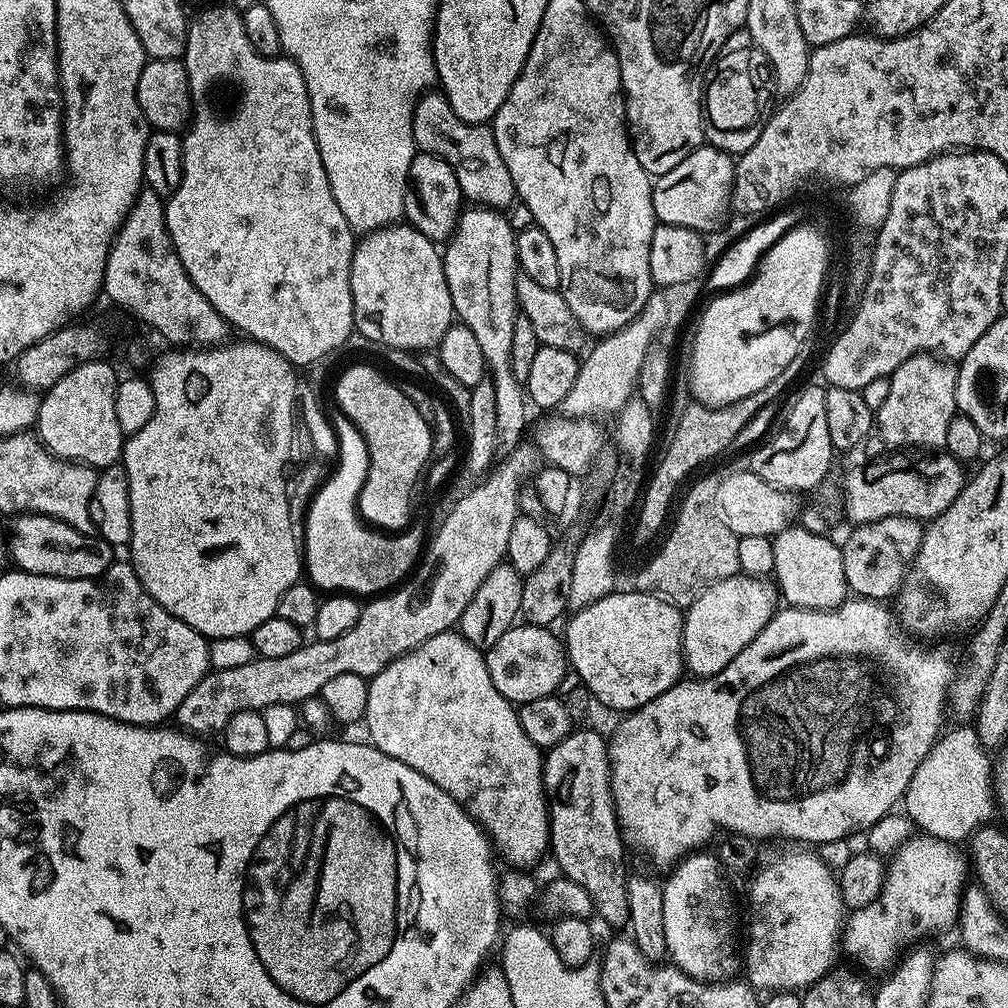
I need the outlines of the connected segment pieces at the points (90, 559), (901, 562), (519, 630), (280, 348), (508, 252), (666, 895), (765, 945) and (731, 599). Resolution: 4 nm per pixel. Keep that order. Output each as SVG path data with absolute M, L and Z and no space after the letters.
M26 512L11 517L12 525L8 528L8 552L17 569L30 574L42 574L67 580L94 580L114 562L113 545L101 540L99 535L79 532L66 522L55 520L53 516L41 516L38 512Z
M905 516L884 518L878 522L862 524L851 529L845 540L842 540L842 570L846 570L846 582L849 593L857 597L888 602L904 587L904 580L916 561L920 543L924 537L925 525L919 520Z
M517 622L506 630L506 634L502 634L502 638L498 638L498 642L494 642L494 646L490 646L484 652L486 670L490 672L490 682L494 682L494 690L498 690L498 694L502 694L502 698L509 700L512 705L519 706L526 702L534 702L534 698L553 695L557 691L556 687L563 682L564 675L569 675L570 665L566 649L561 637L557 633L555 636L552 631L548 626Z
M229 6L229 8L208 8L197 20L193 19L189 23L188 41L184 43L182 59L184 61L184 68L188 71L188 89L192 95L192 114L190 123L187 125L186 131L182 136L184 141L184 173L182 174L182 182L178 186L178 190L174 190L172 195L167 197L164 206L166 226L168 227L168 233L172 239L174 250L178 254L178 258L182 262L186 274L190 274L190 282L194 282L194 286L198 286L198 290L206 298L206 302L210 302L210 306L214 306L214 310L218 310L218 314L223 318L225 324L231 326L233 329L241 328L248 335L245 337L251 338L255 343L265 344L266 347L273 348L279 356L286 358L289 364L293 366L299 366L299 364L316 364L323 356L328 356L331 352L338 351L347 342L348 335L353 335L354 321L352 318L350 270L352 269L352 253L356 250L358 240L352 231L352 227L346 222L346 214L342 214L341 208L338 207L338 202L334 202L334 194L330 190L330 182L326 178L326 170L322 166L318 142L314 138L314 130L312 129L312 107L310 106L310 94L306 88L306 78L300 67L296 65L296 62L288 59L287 56L283 54L278 56L264 56L258 50L254 50L254 42L250 42L248 31L244 25L244 17L232 6Z
M468 206L461 211L456 228L446 241L446 247L442 255L446 282L450 286L452 310L458 317L459 323L474 330L474 338L478 338L478 343L482 346L482 354L486 358L486 366L494 386L498 432L504 432L504 448L511 448L514 451L521 443L520 435L528 424L528 408L530 409L529 401L526 399L525 385L520 384L518 378L515 377L510 356L510 344L514 342L514 322L518 315L516 233L512 231L507 215L503 211L485 206Z
M694 852L683 857L667 882L663 883L663 926L666 933L666 950L671 961L688 976L703 980L720 980L738 968L738 956L734 954L734 904L730 886L720 870L721 861L712 853Z
M812 850L804 851L808 852L784 852L781 856L774 857L769 864L764 864L757 870L756 877L753 878L752 885L748 888L748 945L744 948L744 956L742 952L742 964L743 967L744 964L748 967L747 983L755 986L757 989L772 988L768 990L771 990L773 993L807 990L816 980L821 980L827 972L833 971L834 965L837 963L837 961L835 962L836 951L839 948L841 951L842 933L845 931L846 925L846 909L844 899L840 896L840 885L833 869L825 864L820 855Z
M737 574L710 586L686 609L683 613L684 666L693 677L719 677L724 668L730 666L730 662L750 646L750 642L754 642L778 608L777 593L769 584L752 576Z

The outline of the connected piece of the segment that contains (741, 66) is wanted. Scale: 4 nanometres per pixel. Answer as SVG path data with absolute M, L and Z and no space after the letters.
M747 30L736 32L722 46L706 76L702 101L702 112L706 117L705 141L711 147L727 152L729 156L739 158L743 152L750 150L750 146L754 146L754 142L758 142L758 134L762 134L764 123L768 121L770 109L773 107L772 96L774 97L774 77L766 54L754 42L754 38L750 38Z

